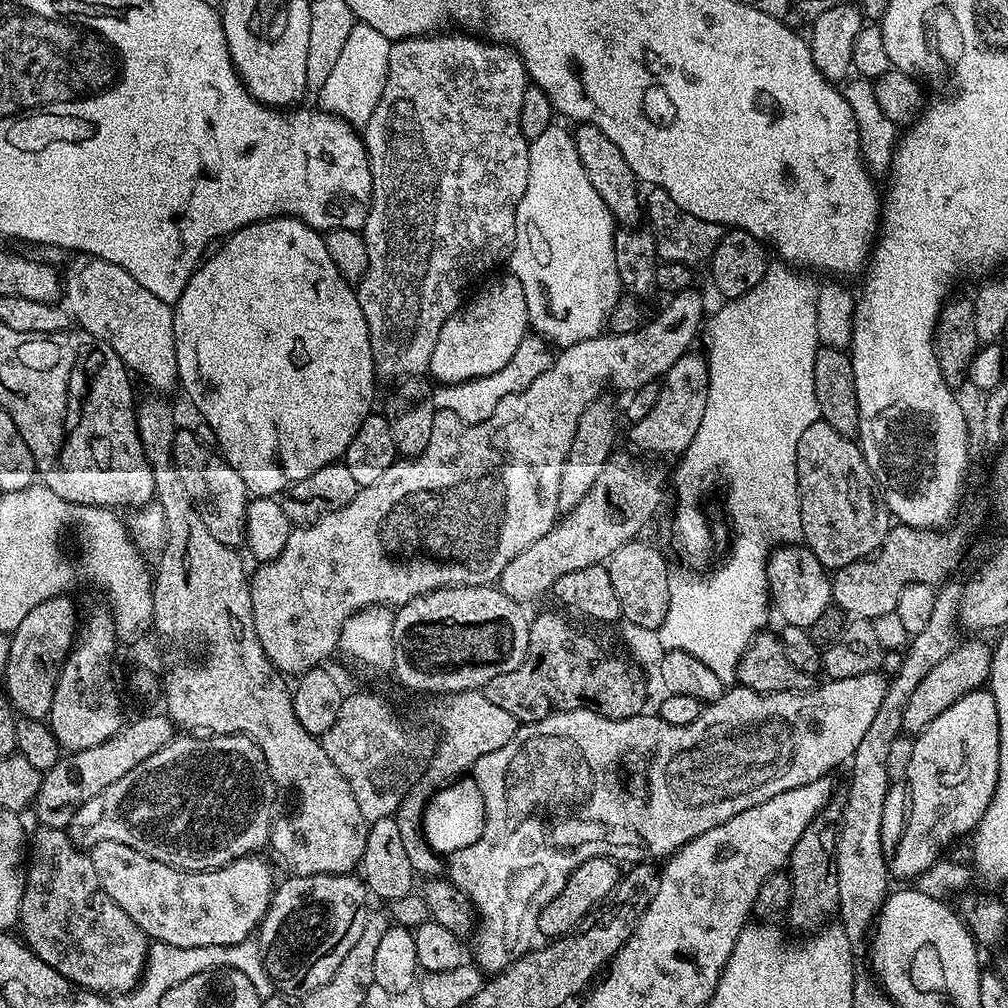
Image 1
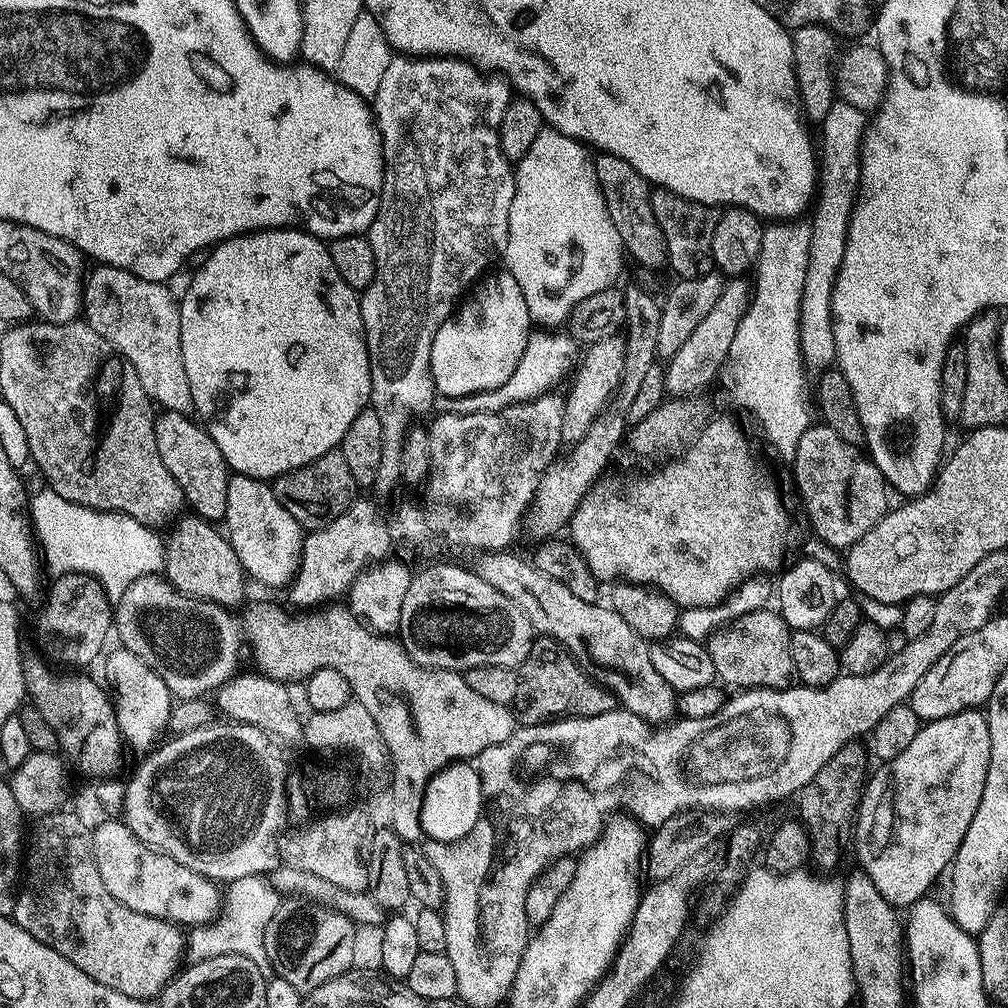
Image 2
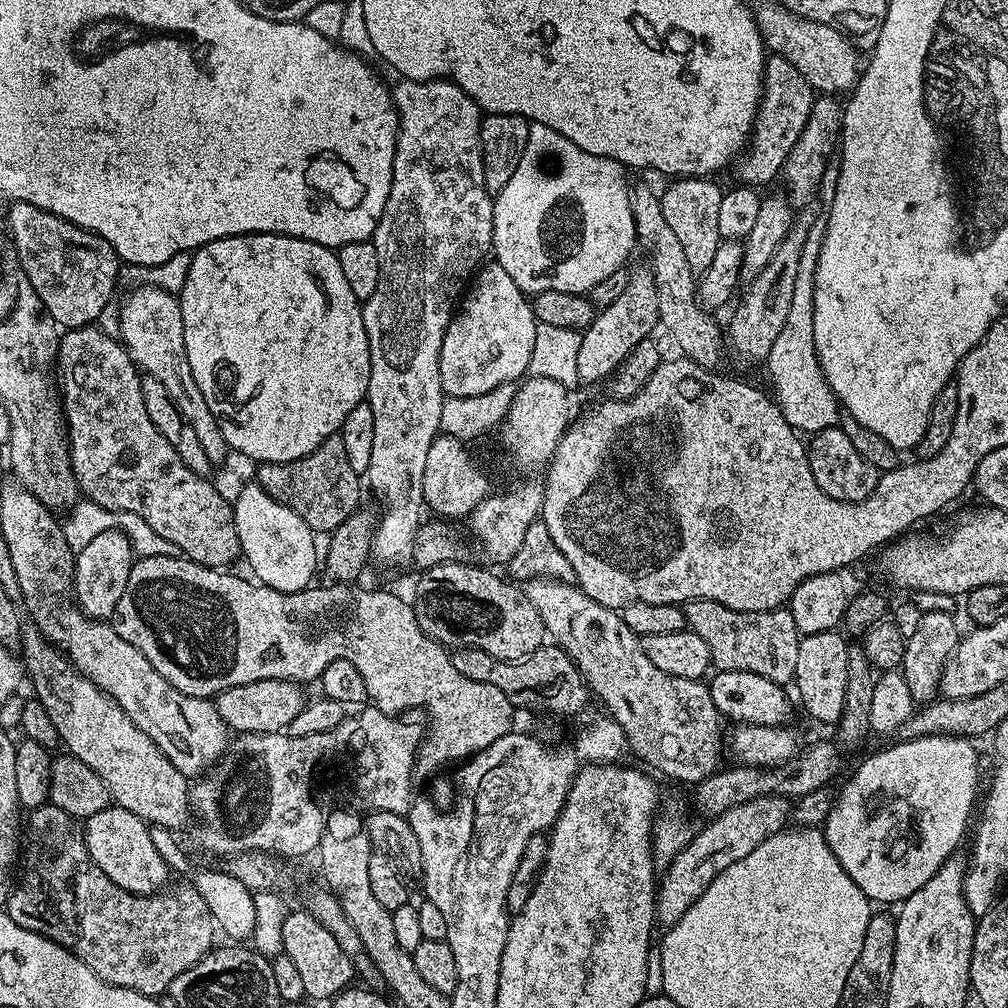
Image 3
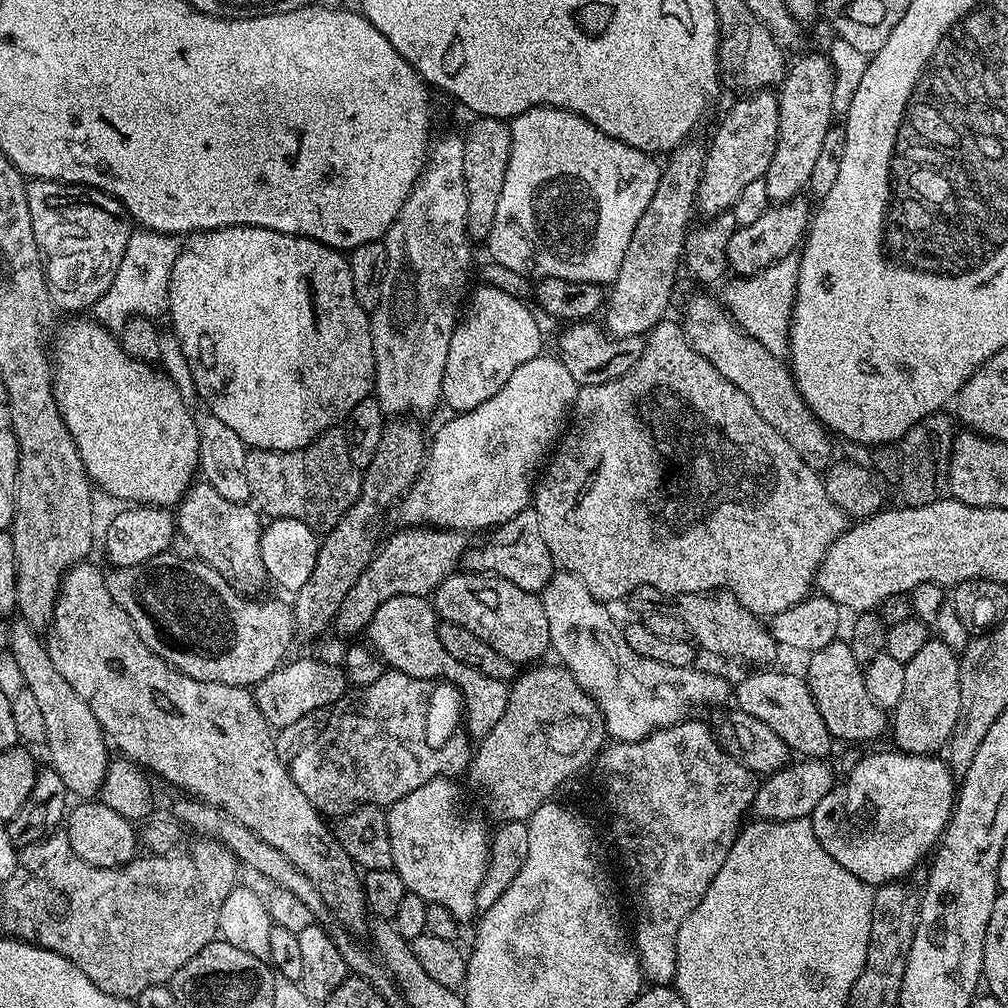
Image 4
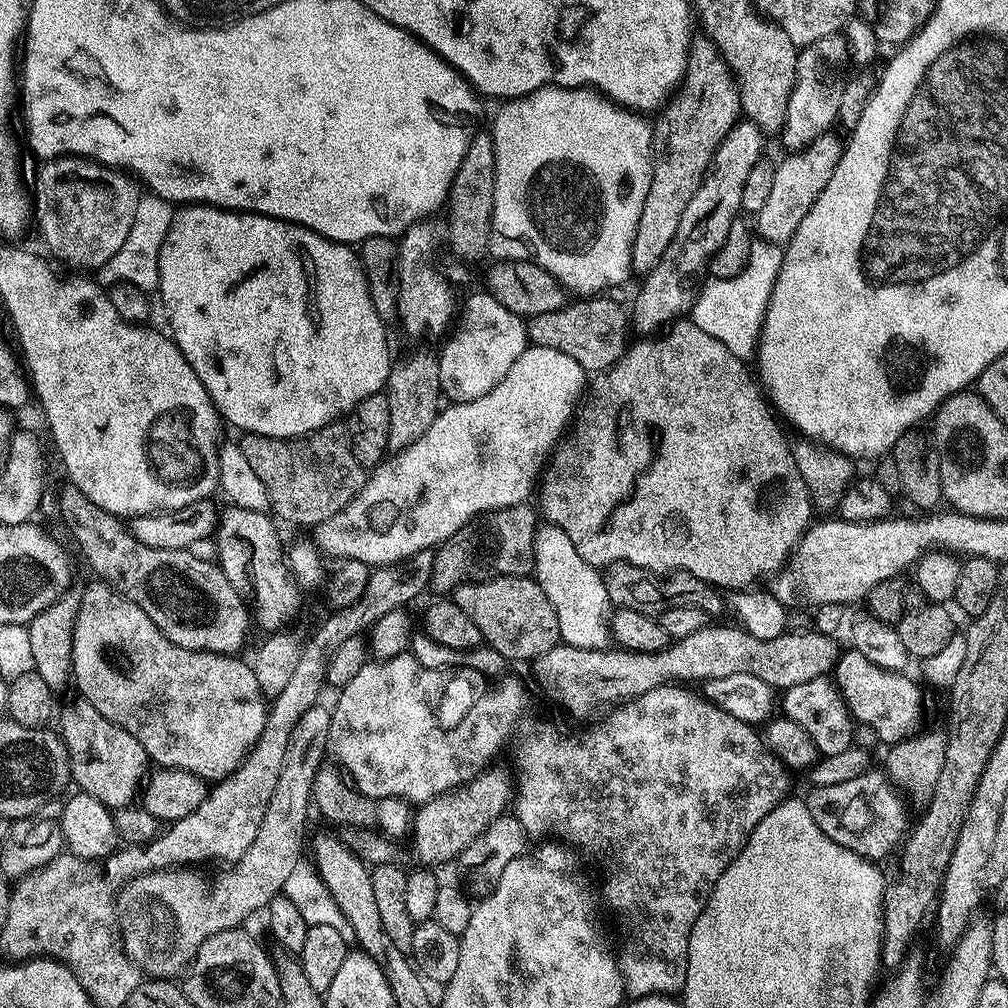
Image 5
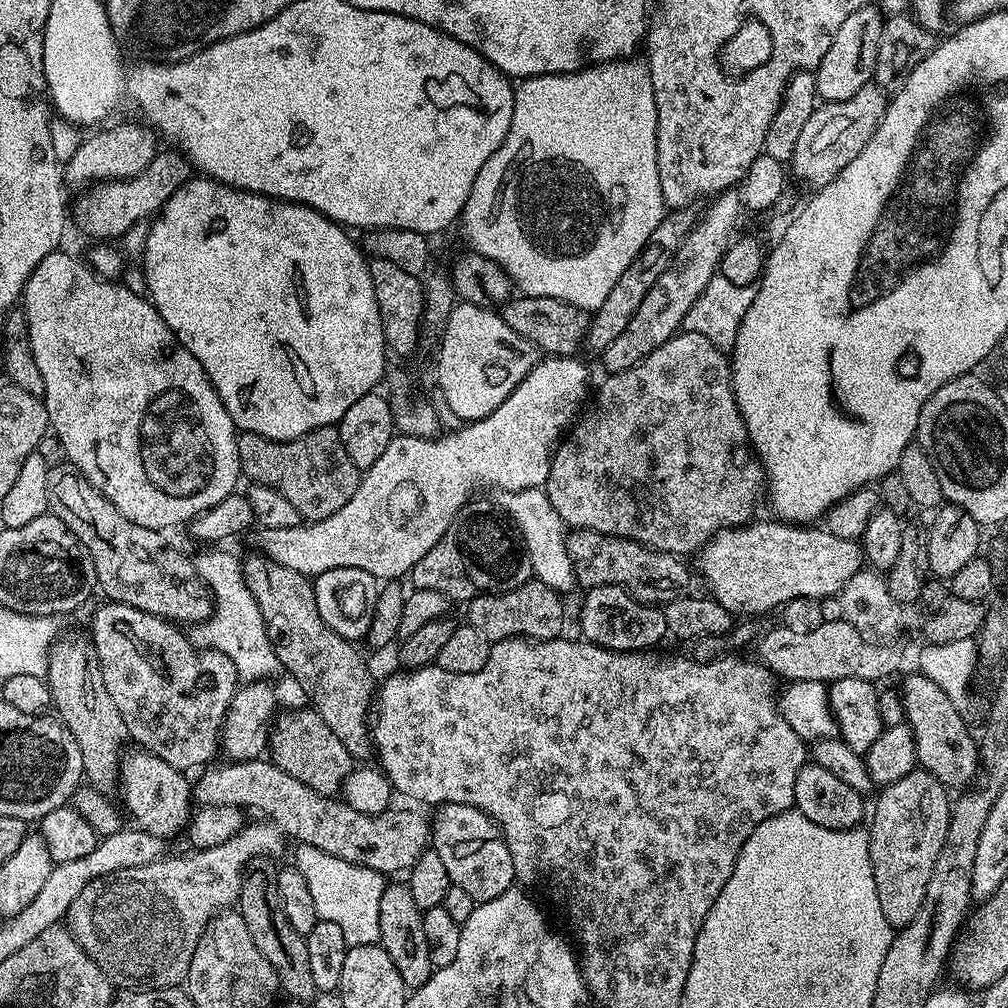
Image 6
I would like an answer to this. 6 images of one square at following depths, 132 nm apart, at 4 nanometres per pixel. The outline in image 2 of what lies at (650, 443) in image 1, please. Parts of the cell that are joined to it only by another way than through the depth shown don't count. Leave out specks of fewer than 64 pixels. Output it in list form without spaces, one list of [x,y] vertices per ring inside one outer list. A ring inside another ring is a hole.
[[[732,278],[727,281],[718,294],[718,302],[714,302],[714,310],[702,318],[702,323],[678,346],[678,350],[667,361],[664,370],[664,381],[668,392],[676,398],[688,398],[693,394],[701,393],[712,379],[720,372],[720,367],[729,363],[732,354],[734,334],[738,334],[738,326],[752,304],[754,295],[753,281],[748,278]]]

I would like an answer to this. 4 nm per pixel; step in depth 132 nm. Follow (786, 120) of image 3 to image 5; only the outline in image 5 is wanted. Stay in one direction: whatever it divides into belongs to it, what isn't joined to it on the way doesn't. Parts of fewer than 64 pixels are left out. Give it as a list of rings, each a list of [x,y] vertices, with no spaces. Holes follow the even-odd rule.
[[[744,120],[738,122],[720,144],[708,174],[682,212],[677,233],[659,262],[643,277],[644,285],[632,308],[630,304],[630,324],[635,331],[637,328],[640,334],[656,334],[691,313],[692,303],[706,279],[711,260],[741,213],[743,185],[751,167],[763,157],[762,140],[764,136],[760,129]]]

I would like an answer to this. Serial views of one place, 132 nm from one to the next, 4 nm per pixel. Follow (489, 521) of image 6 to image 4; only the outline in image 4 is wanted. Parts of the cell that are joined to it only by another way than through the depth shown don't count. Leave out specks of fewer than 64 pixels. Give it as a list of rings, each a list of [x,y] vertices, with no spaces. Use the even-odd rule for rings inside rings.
[[[535,507],[523,508],[514,514],[514,518],[505,524],[497,524],[485,536],[488,537],[481,544],[473,543],[464,551],[463,571],[500,576],[527,592],[543,593],[558,565],[550,554],[550,546],[546,546],[546,538],[542,538],[542,526]]]

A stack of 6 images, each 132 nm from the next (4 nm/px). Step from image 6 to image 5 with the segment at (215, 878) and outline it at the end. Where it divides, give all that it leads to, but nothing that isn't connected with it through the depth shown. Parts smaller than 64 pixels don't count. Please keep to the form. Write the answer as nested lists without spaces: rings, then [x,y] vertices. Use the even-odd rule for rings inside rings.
[[[317,702],[316,705],[313,706],[310,710],[306,710],[306,714],[302,714],[302,718],[300,718],[298,720],[298,726],[294,726],[294,734],[290,734],[290,746],[288,747],[288,753],[286,754],[286,762],[282,766],[282,774],[278,778],[278,786],[274,786],[274,794],[270,794],[270,802],[266,806],[266,814],[262,818],[262,826],[258,826],[258,838],[254,838],[254,842],[250,842],[250,850],[246,850],[246,854],[242,854],[242,856],[240,858],[238,858],[236,861],[234,861],[234,863],[231,866],[228,866],[228,867],[232,867],[232,868],[226,869],[225,872],[222,873],[221,876],[218,877],[217,880],[213,882],[213,884],[211,884],[211,882],[208,881],[207,878],[204,877],[202,873],[194,872],[194,871],[198,871],[198,870],[193,870],[191,867],[188,867],[188,866],[173,866],[171,868],[165,868],[165,869],[163,869],[159,872],[146,872],[146,873],[144,873],[143,876],[134,876],[134,877],[132,877],[131,880],[128,881],[127,884],[123,885],[123,887],[121,887],[119,889],[118,895],[115,897],[115,900],[114,900],[114,912],[115,912],[115,915],[118,917],[118,936],[119,936],[119,939],[122,941],[122,947],[123,947],[124,953],[128,957],[131,958],[132,963],[135,964],[136,967],[140,969],[141,973],[143,973],[143,975],[145,977],[148,977],[148,978],[176,978],[176,975],[178,975],[177,977],[179,977],[181,975],[181,973],[183,973],[185,971],[185,969],[187,969],[188,965],[191,964],[192,959],[195,958],[195,956],[198,954],[198,946],[202,946],[202,942],[206,942],[206,938],[210,938],[211,936],[213,936],[214,934],[218,934],[222,930],[230,930],[231,928],[241,927],[241,925],[243,925],[245,923],[243,920],[246,919],[247,916],[254,915],[255,912],[259,910],[259,908],[260,908],[260,911],[267,909],[269,902],[272,901],[272,899],[274,899],[274,897],[281,895],[281,893],[283,893],[284,887],[286,886],[286,878],[290,878],[290,873],[294,870],[294,866],[298,866],[298,862],[305,855],[305,852],[304,852],[304,827],[306,827],[307,824],[308,824],[308,808],[309,808],[309,812],[310,812],[310,801],[312,799],[312,783],[314,782],[314,778],[316,777],[317,769],[319,769],[322,766],[322,763],[325,761],[325,760],[323,760],[324,752],[325,752],[325,756],[326,756],[326,753],[329,751],[328,727],[330,726],[331,721],[332,721],[331,711],[329,711],[329,709],[327,707],[323,708],[323,703],[320,703],[320,702]]]

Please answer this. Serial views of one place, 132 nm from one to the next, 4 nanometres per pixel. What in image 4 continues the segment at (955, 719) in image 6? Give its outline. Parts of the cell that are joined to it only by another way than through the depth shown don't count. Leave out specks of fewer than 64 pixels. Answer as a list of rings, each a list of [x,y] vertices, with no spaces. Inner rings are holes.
[[[837,638],[831,644],[822,646],[817,652],[811,653],[807,657],[808,672],[806,679],[808,685],[812,687],[812,693],[816,699],[816,705],[819,706],[822,718],[834,738],[840,736],[844,742],[863,742],[862,740],[876,740],[880,735],[887,733],[890,728],[890,716],[885,709],[877,704],[876,700],[870,694],[870,690],[864,681],[864,668],[854,658],[851,643]]]

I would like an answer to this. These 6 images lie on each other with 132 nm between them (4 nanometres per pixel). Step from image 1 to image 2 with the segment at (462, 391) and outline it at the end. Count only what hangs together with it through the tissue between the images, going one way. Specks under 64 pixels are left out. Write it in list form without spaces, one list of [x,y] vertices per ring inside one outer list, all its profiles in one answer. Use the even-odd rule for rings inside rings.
[[[529,331],[526,350],[522,350],[522,359],[519,360],[518,367],[514,369],[514,374],[510,374],[510,378],[506,378],[506,382],[502,382],[502,386],[469,396],[440,396],[434,405],[435,411],[437,413],[449,412],[450,414],[465,416],[475,412],[497,412],[510,407],[511,404],[525,404],[528,400],[536,400],[539,396],[549,395],[555,389],[552,387],[564,375],[567,377],[573,371],[577,360],[578,345],[568,335],[567,331]]]

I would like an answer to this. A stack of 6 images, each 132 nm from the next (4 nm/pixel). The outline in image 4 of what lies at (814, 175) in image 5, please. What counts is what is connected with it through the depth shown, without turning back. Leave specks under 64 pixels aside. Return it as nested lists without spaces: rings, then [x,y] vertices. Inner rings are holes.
[[[804,198],[789,200],[787,204],[769,206],[762,218],[750,222],[745,228],[737,227],[728,243],[728,263],[737,277],[753,276],[766,266],[786,258],[786,254],[797,251],[810,227],[810,208]]]

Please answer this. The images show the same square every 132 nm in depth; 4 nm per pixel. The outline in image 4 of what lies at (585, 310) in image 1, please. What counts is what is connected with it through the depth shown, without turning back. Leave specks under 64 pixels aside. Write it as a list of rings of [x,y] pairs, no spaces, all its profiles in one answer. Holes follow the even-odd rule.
[[[531,108],[512,117],[510,127],[510,162],[498,214],[494,214],[494,226],[486,241],[487,255],[529,278],[549,276],[611,285],[618,266],[622,266],[626,246],[630,246],[630,234],[634,234],[638,218],[642,218],[654,190],[658,190],[661,165],[655,164],[649,153],[610,138],[589,120],[565,108]]]

